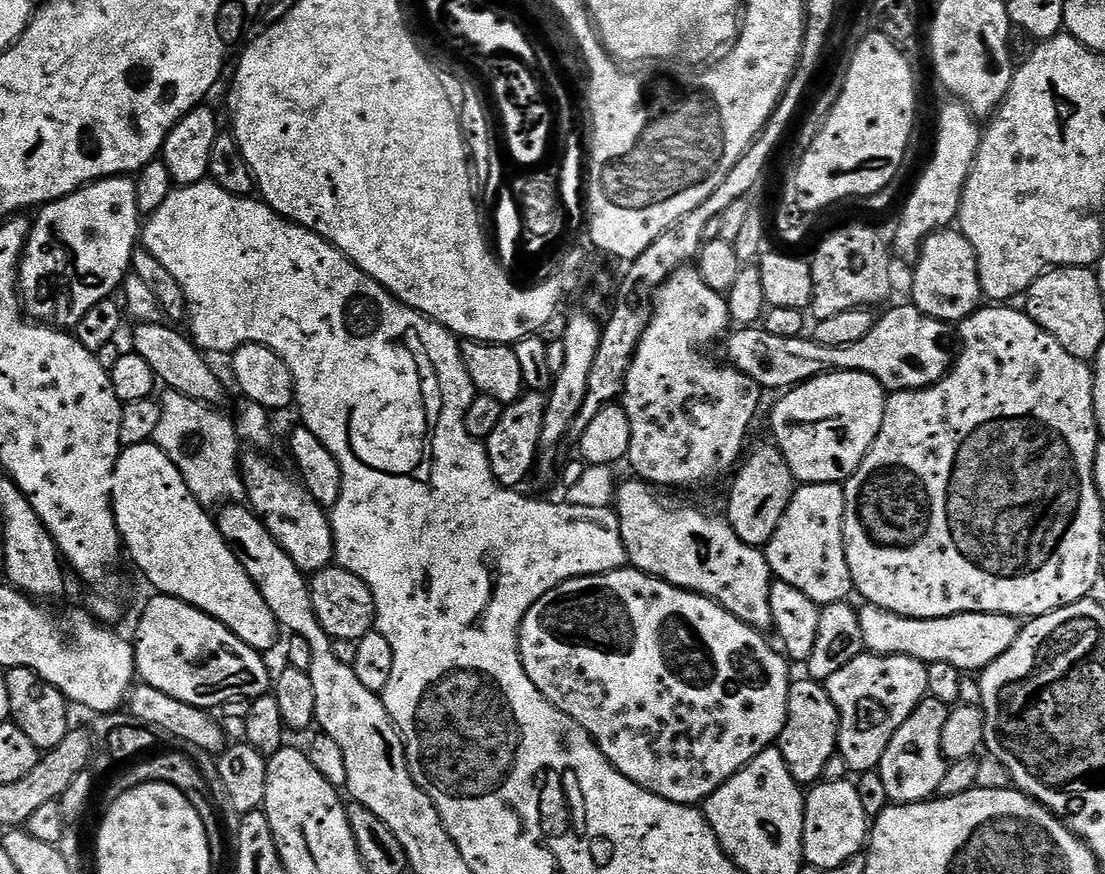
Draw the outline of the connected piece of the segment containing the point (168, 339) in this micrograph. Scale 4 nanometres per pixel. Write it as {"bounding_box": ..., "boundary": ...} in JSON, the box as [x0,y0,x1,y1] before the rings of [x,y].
{"bounding_box":[131,322,224,406],"boundary":[[[140,322],[132,332],[131,347],[142,358],[146,358],[150,370],[154,370],[157,381],[165,389],[186,394],[201,404],[220,406],[224,400],[224,384],[216,377],[216,372],[207,364],[205,353],[201,352],[183,331],[175,332],[167,323]]]}

